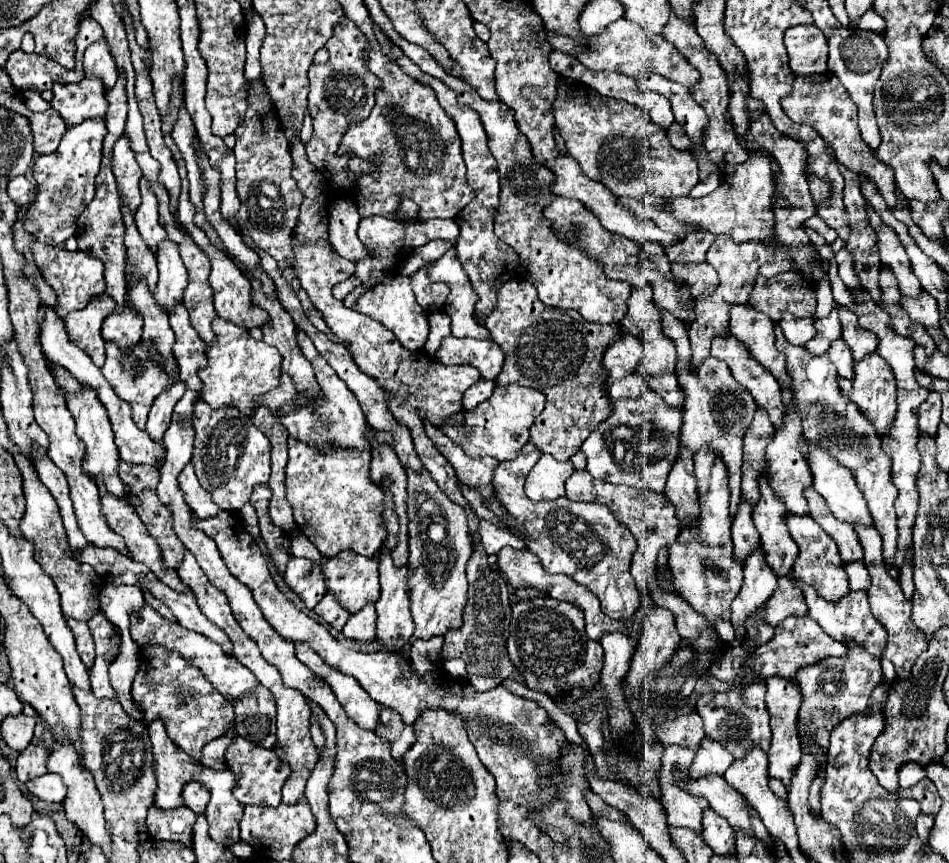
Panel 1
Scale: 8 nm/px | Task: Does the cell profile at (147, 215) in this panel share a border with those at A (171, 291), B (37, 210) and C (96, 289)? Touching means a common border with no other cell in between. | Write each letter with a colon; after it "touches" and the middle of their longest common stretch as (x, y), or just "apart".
A: touches (160, 246)
B: apart
C: apart

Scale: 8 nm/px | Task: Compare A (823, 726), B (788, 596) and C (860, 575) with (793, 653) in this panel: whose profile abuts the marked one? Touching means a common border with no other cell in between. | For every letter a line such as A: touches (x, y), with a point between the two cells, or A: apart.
A: touches (834, 656)
B: touches (789, 617)
C: apart

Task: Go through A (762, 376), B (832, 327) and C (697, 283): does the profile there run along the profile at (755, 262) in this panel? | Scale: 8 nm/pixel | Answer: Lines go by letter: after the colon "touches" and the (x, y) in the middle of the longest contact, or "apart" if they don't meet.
A: touches (716, 338)
B: apart
C: touches (718, 280)

